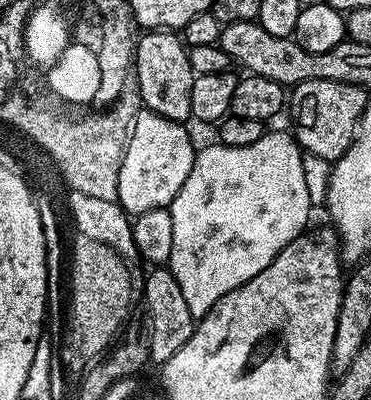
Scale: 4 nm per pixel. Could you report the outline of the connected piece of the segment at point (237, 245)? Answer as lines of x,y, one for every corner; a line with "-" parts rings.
275,130
265,132
261,140
245,144
245,148
233,148
222,144
207,146
196,153
193,168
181,192
170,204
173,220
173,252
169,269
177,280
177,288
189,304
189,312
196,320
204,318
233,288
241,288
257,272
269,268
269,264
288,244
308,229
313,207
301,169
304,151
290,133
282,134

